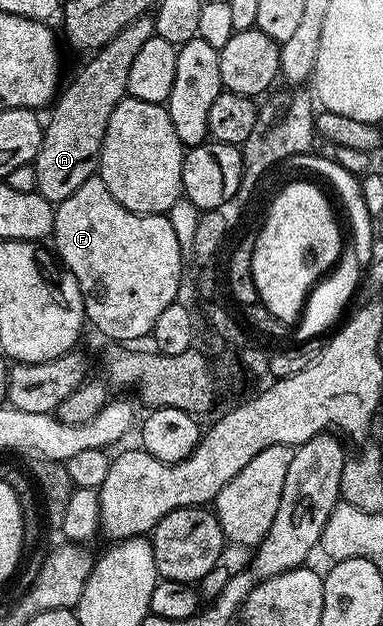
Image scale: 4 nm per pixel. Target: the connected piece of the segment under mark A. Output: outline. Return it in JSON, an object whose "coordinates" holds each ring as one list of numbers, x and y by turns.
{"coordinates":[[153,16,138,17,128,23,124,31,117,33,91,56,94,58,75,75,74,82,57,94,49,110,50,121,48,117,42,130,40,151,32,162,36,171,36,191,44,199,55,203,68,199,80,183,97,174,108,119,112,111,116,111,116,103,127,96,128,71,140,47,155,35]]}

